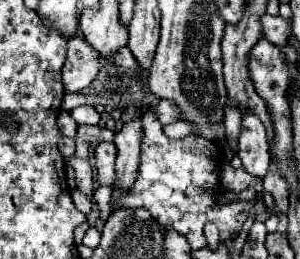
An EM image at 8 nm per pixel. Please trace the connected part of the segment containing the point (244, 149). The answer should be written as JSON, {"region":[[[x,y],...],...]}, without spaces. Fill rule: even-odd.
{"region":[[[247,109],[243,113],[241,121],[241,135],[239,135],[239,157],[243,161],[243,167],[253,173],[263,177],[271,165],[271,155],[269,155],[269,143],[267,143],[267,131],[261,119]]]}

